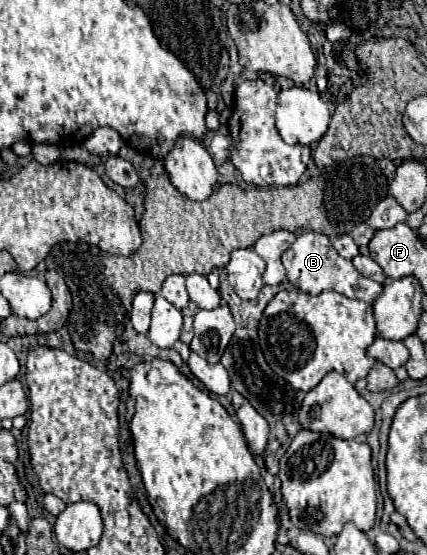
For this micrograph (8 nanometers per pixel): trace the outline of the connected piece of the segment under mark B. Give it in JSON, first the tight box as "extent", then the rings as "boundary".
{"extent":[282,231,382,303],"boundary":[[[306,231],[306,233],[298,235],[296,243],[282,255],[282,263],[286,267],[288,281],[294,287],[298,287],[300,291],[310,293],[310,295],[318,295],[322,291],[336,291],[336,293],[346,295],[350,299],[360,299],[360,301],[372,303],[382,293],[380,283],[376,283],[376,281],[372,281],[368,277],[362,277],[354,269],[352,261],[348,261],[344,257],[338,257],[338,253],[332,247],[330,239],[326,235],[320,235],[320,233]]]}

